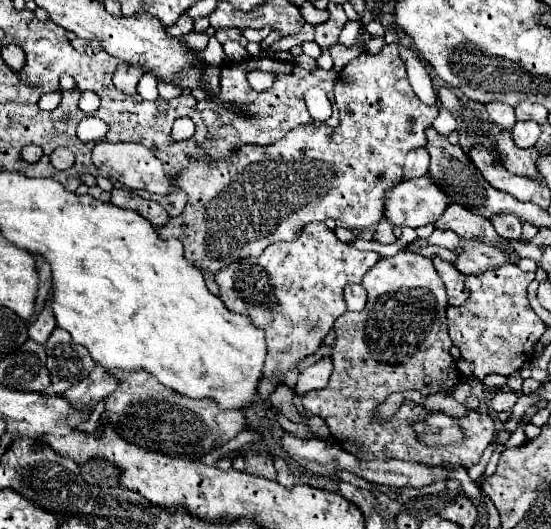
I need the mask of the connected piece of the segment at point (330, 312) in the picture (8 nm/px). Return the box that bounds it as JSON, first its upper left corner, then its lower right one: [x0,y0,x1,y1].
[214,222,380,384]

